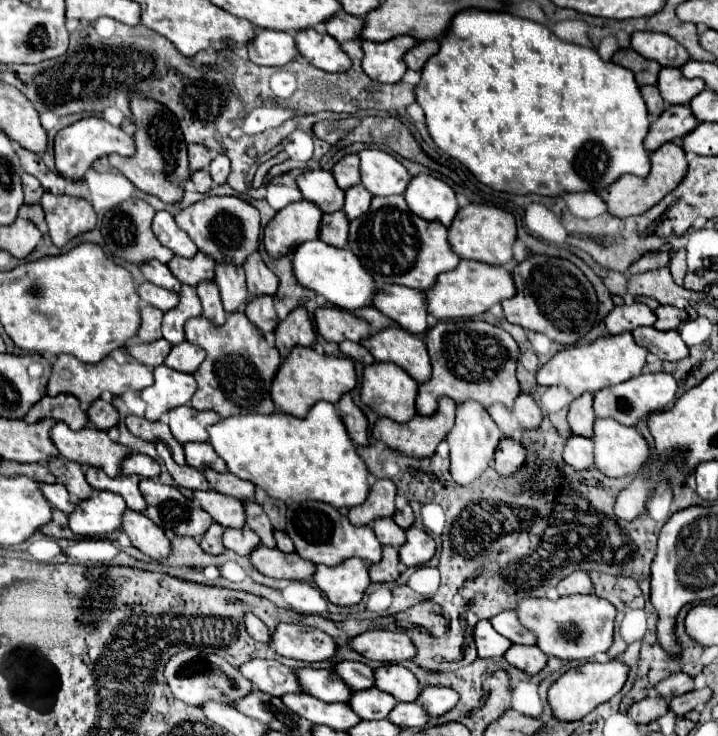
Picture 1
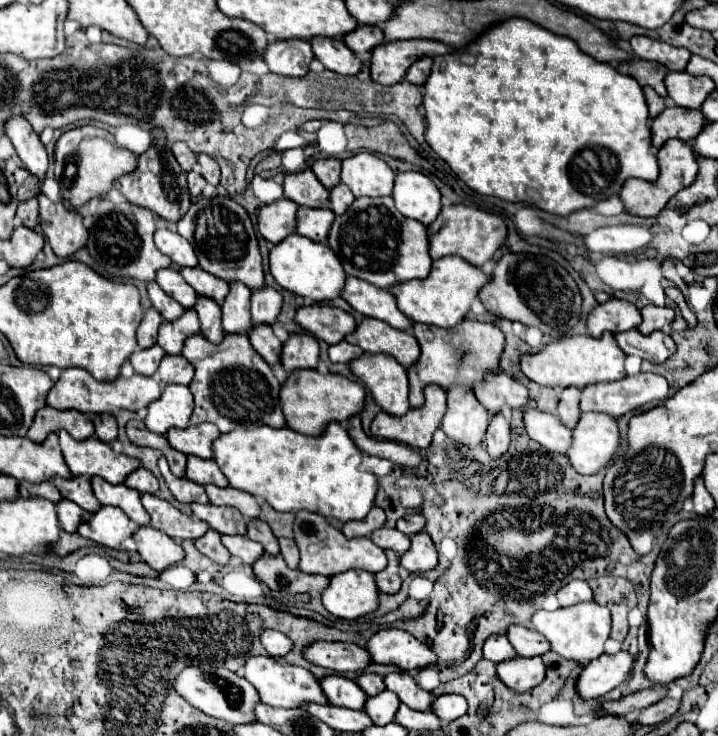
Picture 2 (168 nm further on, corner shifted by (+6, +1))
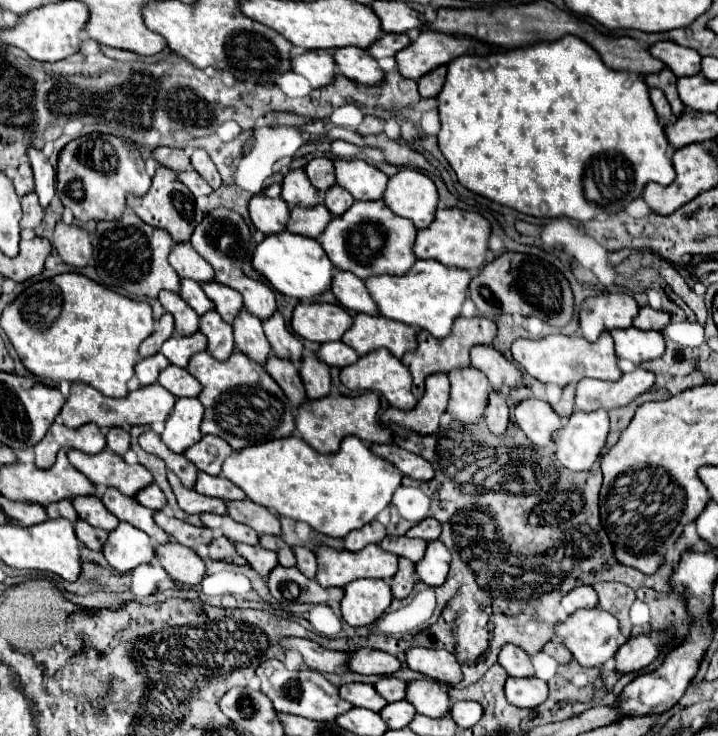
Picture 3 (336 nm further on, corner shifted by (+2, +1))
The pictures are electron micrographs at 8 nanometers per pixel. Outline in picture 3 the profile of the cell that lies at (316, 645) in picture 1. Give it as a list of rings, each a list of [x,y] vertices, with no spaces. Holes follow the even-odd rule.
[[[358,649],[350,653],[348,667],[354,673],[362,673],[362,675],[394,675],[396,671],[402,669],[402,663],[394,655],[384,651]]]

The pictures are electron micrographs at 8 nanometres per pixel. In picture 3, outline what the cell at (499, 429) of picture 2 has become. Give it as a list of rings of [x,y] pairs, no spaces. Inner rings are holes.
[[[490,393],[488,407],[484,413],[484,419],[494,435],[502,435],[508,427],[508,405],[504,399],[504,393]]]

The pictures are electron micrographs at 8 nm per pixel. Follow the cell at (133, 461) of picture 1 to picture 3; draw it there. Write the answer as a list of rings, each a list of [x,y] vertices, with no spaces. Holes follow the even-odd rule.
[[[158,485],[146,487],[142,493],[136,495],[136,501],[138,501],[140,505],[152,509],[152,511],[162,511],[162,509],[166,507],[166,497],[164,497],[164,493],[160,491]]]

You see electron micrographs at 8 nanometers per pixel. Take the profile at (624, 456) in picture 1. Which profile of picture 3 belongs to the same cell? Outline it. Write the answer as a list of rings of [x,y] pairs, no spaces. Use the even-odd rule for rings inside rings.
[[[574,411],[554,433],[558,461],[570,471],[588,471],[604,449],[610,421],[608,411]]]

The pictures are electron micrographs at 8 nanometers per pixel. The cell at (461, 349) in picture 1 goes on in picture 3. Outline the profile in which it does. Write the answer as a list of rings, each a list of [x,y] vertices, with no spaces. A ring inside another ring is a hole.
[[[458,317],[452,325],[452,331],[444,339],[436,339],[426,331],[418,331],[418,347],[402,357],[402,363],[408,367],[412,375],[412,393],[416,399],[424,393],[424,379],[432,373],[448,373],[452,369],[468,367],[470,365],[470,349],[474,345],[490,345],[496,337],[496,325],[494,321],[486,317]]]

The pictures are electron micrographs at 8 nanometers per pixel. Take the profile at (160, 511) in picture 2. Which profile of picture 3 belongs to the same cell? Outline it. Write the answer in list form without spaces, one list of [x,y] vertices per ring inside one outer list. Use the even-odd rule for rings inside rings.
[[[156,511],[154,513],[154,521],[158,527],[162,527],[176,543],[186,545],[190,549],[194,549],[196,545],[204,543],[208,545],[212,541],[212,531],[208,527],[194,527],[186,521],[180,521],[176,517],[170,517],[164,511]]]

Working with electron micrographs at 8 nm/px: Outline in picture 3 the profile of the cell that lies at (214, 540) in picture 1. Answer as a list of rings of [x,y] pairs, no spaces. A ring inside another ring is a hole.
[[[218,537],[210,543],[210,557],[216,561],[228,561],[228,563],[236,563],[236,565],[246,565],[246,559],[240,557],[236,553],[236,547],[230,539],[226,537]]]

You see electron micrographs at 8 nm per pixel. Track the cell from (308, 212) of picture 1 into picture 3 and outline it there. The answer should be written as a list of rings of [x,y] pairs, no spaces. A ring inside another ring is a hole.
[[[254,195],[248,203],[250,219],[258,231],[264,235],[280,233],[286,229],[286,221],[290,215],[290,209],[284,199],[270,199],[266,195]]]

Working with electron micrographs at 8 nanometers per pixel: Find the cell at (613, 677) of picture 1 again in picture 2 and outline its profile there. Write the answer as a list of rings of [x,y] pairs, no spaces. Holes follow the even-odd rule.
[[[618,651],[614,655],[600,655],[582,669],[576,681],[576,691],[584,701],[602,697],[604,693],[618,687],[628,677],[630,669],[632,655],[626,651]]]

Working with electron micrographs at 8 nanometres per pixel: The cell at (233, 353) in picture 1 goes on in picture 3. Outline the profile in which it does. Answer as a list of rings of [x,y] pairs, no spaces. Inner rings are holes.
[[[202,351],[190,359],[188,373],[202,385],[202,393],[198,395],[206,409],[200,427],[202,435],[222,437],[234,451],[238,451],[244,449],[244,445],[258,445],[294,433],[294,405],[286,399],[266,369],[250,361],[246,355],[234,351],[228,361],[216,361],[208,351]]]

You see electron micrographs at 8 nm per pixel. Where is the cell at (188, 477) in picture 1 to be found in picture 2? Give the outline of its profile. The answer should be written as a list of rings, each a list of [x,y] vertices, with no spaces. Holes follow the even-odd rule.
[[[164,457],[158,459],[158,467],[160,467],[160,473],[162,477],[166,479],[166,485],[168,489],[172,491],[172,495],[182,501],[182,503],[208,503],[208,497],[206,497],[206,491],[202,485],[186,479],[186,477],[174,477],[168,469],[168,463]]]

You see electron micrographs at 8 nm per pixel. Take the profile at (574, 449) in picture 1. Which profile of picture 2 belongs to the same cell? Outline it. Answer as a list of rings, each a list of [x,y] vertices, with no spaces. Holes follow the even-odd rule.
[[[526,409],[524,411],[524,425],[528,435],[540,443],[544,449],[562,453],[566,455],[570,449],[572,441],[572,431],[558,421],[556,415],[536,411],[536,409]]]

